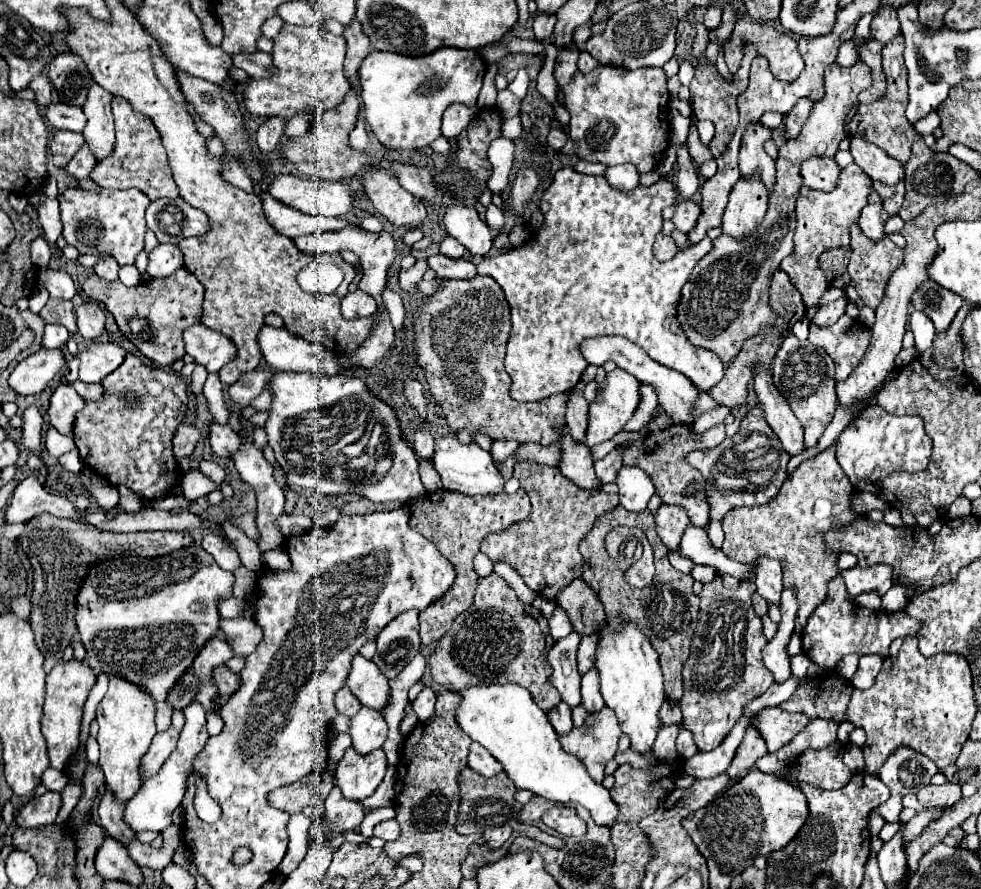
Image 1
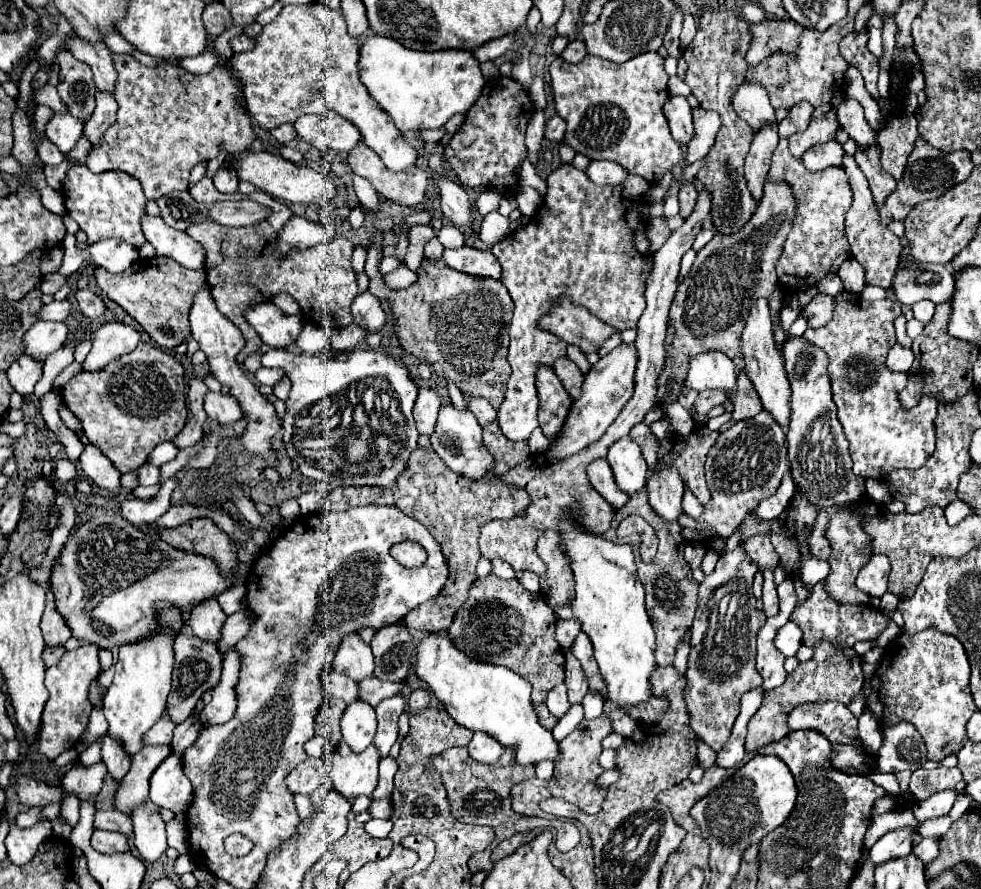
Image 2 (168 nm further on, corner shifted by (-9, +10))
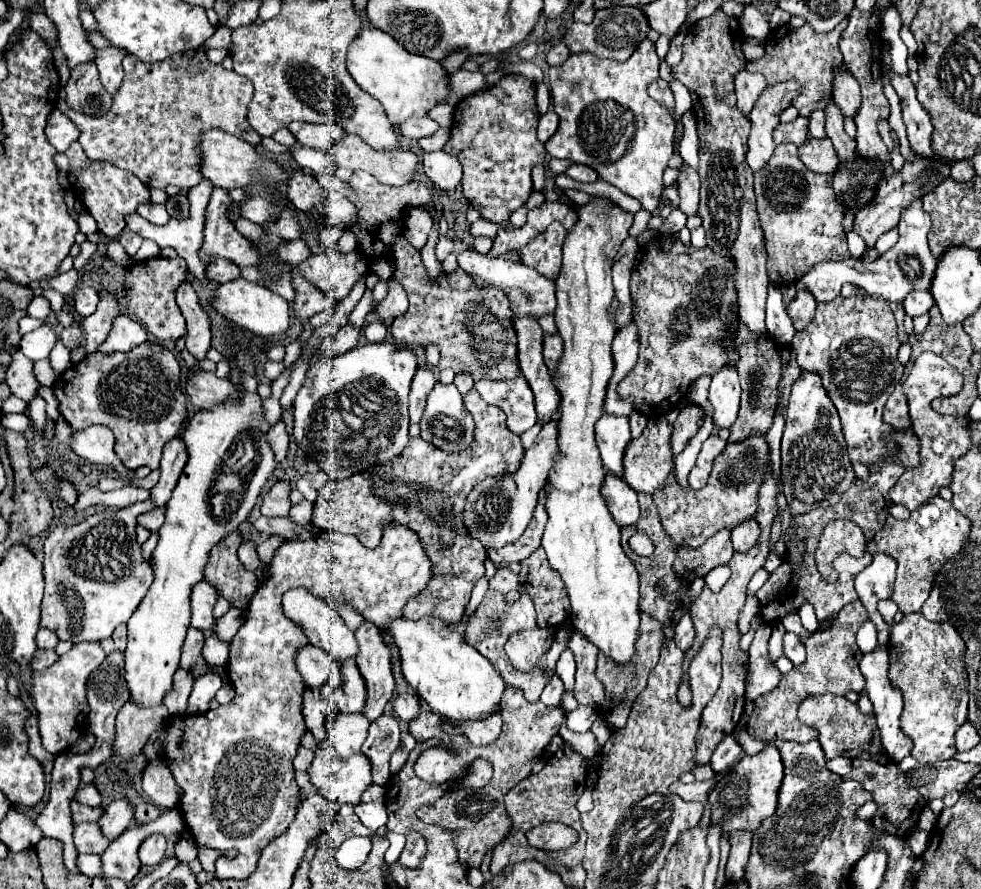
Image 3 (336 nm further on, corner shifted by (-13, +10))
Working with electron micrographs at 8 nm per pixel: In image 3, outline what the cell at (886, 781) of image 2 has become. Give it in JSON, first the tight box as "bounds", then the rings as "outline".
{"bounds":[827,757,851,775],"outline":[[[837,757],[837,759],[827,761],[827,767],[829,767],[831,773],[837,773],[837,775],[851,773],[851,761],[849,759],[843,759],[843,757]]]}

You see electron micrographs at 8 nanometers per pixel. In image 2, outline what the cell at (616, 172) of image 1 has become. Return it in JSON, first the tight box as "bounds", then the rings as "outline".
{"bounds":[587,161,629,185],"outline":[[[593,161],[587,171],[591,181],[595,183],[609,183],[609,185],[619,185],[629,177],[629,171],[623,165],[617,165],[613,161]]]}

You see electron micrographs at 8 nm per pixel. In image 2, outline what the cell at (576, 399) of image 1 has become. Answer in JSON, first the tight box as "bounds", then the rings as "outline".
{"bounds":[555,359,585,399],"outline":[[[571,359],[557,361],[555,375],[561,379],[563,387],[567,389],[567,393],[569,393],[573,399],[581,397],[581,389],[583,389],[583,379],[585,379],[585,375],[581,373],[581,369],[579,369]]]}

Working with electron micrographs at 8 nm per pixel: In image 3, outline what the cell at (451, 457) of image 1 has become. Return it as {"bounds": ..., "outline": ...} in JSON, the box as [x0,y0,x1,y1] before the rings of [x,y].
{"bounds":[419,383,473,453],"outline":[[[437,383],[431,389],[431,393],[427,395],[427,405],[425,405],[419,427],[421,427],[421,439],[449,453],[459,453],[461,449],[467,449],[469,443],[473,441],[473,417],[469,417],[469,411],[463,409],[461,393],[457,391],[455,385]]]}

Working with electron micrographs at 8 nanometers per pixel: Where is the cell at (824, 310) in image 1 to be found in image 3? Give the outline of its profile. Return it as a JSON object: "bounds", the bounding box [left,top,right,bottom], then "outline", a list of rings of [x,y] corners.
{"bounds":[785,291,817,331],"outline":[[[797,291],[795,299],[785,307],[785,311],[793,321],[793,327],[801,331],[813,319],[815,307],[817,307],[817,301],[813,301],[813,295],[809,291]]]}

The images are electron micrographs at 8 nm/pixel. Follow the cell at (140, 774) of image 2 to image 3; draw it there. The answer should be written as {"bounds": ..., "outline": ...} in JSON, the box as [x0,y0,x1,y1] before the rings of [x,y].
{"bounds":[97,797,133,841],"outline":[[[123,797],[119,801],[111,801],[103,809],[103,815],[97,821],[97,825],[101,827],[101,833],[109,841],[113,841],[115,837],[119,837],[131,823],[133,823],[133,807],[129,805],[127,797]]]}

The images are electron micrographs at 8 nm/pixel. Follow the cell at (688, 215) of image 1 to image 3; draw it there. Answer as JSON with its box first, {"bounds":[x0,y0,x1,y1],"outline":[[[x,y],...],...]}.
{"bounds":[677,165,699,215],"outline":[[[683,165],[677,177],[677,189],[679,189],[679,209],[685,215],[695,215],[697,213],[697,205],[699,205],[699,177],[697,177],[697,169]]]}

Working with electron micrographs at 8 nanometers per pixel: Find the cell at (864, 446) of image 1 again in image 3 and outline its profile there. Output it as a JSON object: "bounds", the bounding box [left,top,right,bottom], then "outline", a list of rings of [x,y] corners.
{"bounds":[791,297,917,469],"outline":[[[835,297],[829,303],[817,303],[811,323],[793,337],[791,347],[797,355],[797,365],[823,379],[823,387],[841,417],[851,461],[873,465],[887,457],[881,437],[893,433],[899,443],[899,451],[893,459],[907,469],[917,465],[917,437],[913,437],[913,431],[895,431],[891,425],[885,425],[881,417],[887,397],[903,375],[903,365],[897,361],[899,345],[893,309],[881,297]]]}

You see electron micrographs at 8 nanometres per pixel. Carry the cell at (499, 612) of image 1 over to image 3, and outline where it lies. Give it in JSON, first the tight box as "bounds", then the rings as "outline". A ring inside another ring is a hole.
{"bounds":[465,567,551,701],"outline":[[[497,567],[497,573],[493,575],[493,579],[489,579],[489,589],[481,601],[481,605],[477,607],[477,611],[469,617],[467,621],[467,629],[465,629],[465,641],[469,645],[473,645],[483,657],[489,657],[491,665],[501,673],[503,681],[507,685],[513,685],[517,689],[523,689],[525,691],[525,697],[527,701],[537,701],[543,687],[547,685],[547,681],[551,679],[551,675],[543,673],[541,669],[531,669],[529,673],[525,671],[519,671],[515,669],[509,659],[505,657],[505,651],[503,651],[503,645],[507,641],[507,637],[515,631],[521,631],[521,629],[535,629],[537,627],[537,617],[535,617],[535,609],[533,609],[533,603],[529,601],[529,595],[521,589],[521,577],[517,573],[513,573],[511,569],[507,567]],[[511,589],[519,589],[521,591],[521,599],[515,601],[515,603],[505,603],[505,597],[503,593],[511,591]]]}

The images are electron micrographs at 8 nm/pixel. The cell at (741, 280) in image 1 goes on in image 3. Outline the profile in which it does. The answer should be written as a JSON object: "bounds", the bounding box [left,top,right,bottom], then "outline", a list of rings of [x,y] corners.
{"bounds":[617,235,737,417],"outline":[[[671,235],[655,237],[645,245],[633,265],[631,273],[631,297],[635,303],[635,323],[639,327],[639,355],[631,373],[619,381],[617,395],[627,399],[635,411],[645,417],[665,417],[679,401],[685,399],[687,387],[703,373],[715,375],[725,365],[725,351],[717,345],[717,337],[731,325],[737,325],[737,317],[731,313],[731,303],[737,303],[733,289],[733,261],[713,253],[709,247],[687,253],[687,247]]]}

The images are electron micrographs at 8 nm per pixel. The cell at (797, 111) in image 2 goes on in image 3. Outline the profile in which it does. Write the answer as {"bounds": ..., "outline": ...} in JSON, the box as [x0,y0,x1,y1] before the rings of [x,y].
{"bounds":[773,117,807,145],"outline":[[[797,117],[795,121],[791,123],[779,123],[777,129],[775,129],[775,135],[773,135],[773,141],[775,145],[779,143],[793,143],[793,145],[801,145],[805,139],[807,139],[807,117]]]}

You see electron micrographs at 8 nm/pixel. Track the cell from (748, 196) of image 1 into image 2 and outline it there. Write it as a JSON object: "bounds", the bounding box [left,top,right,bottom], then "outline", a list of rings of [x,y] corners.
{"bounds":[745,125,779,203],"outline":[[[769,125],[769,129],[761,129],[761,133],[755,133],[751,141],[751,149],[745,159],[745,179],[747,179],[749,193],[757,203],[763,199],[763,185],[767,181],[771,155],[777,143],[779,143],[779,135],[775,125]]]}

